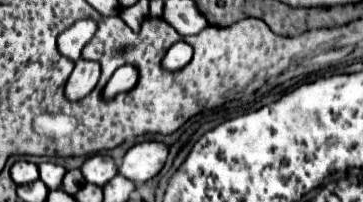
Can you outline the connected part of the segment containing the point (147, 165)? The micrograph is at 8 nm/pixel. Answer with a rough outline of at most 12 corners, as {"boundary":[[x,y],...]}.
{"boundary":[[159,141],[133,145],[119,173],[133,183],[153,179],[167,161]]}

